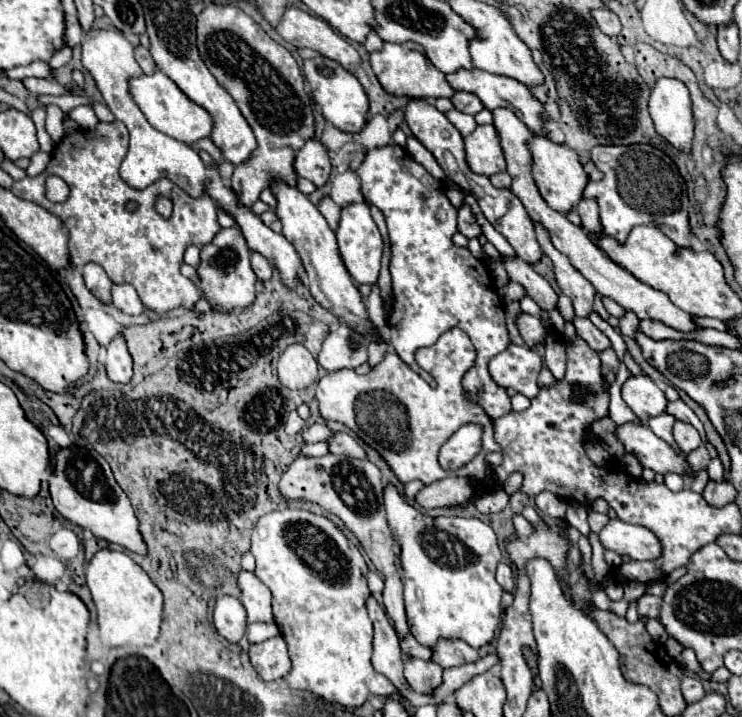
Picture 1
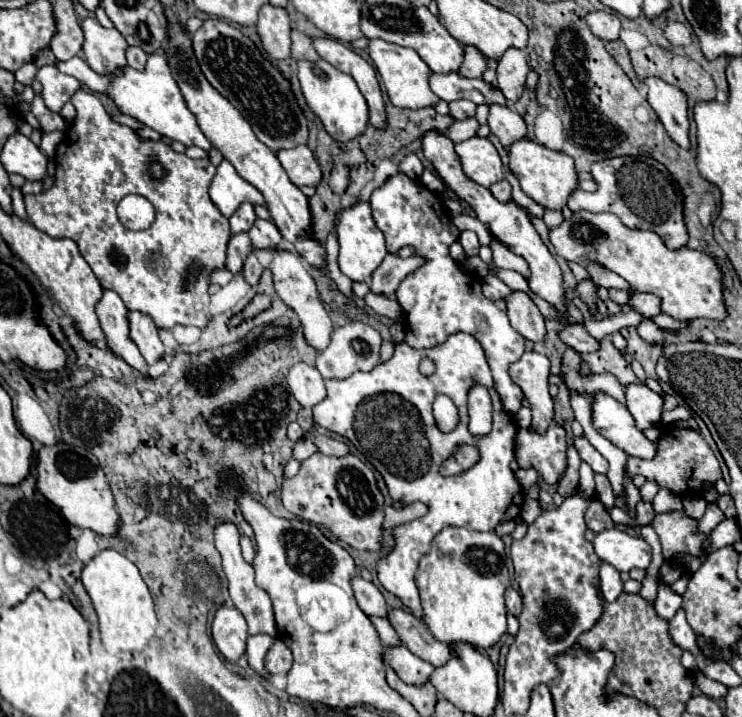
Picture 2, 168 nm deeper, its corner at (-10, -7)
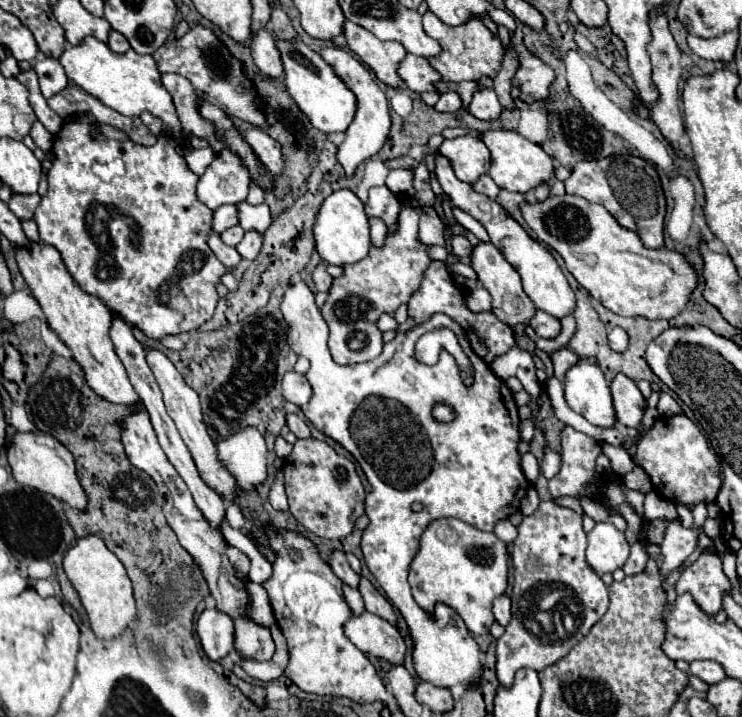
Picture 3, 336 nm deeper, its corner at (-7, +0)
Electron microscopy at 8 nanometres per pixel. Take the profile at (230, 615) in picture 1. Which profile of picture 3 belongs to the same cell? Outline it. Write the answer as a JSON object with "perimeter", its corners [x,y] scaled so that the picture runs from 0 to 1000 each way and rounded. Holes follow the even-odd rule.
{"perimeter":[[[274,851],[265,862],[265,890],[282,921],[298,921],[314,907],[314,865],[290,851]]]}

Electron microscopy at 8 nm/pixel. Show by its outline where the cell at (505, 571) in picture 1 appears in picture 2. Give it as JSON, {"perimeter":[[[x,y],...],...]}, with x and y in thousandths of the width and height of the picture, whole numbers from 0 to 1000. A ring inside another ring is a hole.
{"perimeter":[[[685,819],[685,824],[682,824],[682,849],[685,849],[685,855],[690,855],[695,861],[701,858],[701,849],[704,849],[704,833],[690,819]]]}

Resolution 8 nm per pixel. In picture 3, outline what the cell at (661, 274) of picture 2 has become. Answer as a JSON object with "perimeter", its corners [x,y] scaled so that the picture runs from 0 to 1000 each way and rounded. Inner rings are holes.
{"perimeter":[[[713,271],[713,273],[708,273],[708,282],[699,285],[699,293],[702,293],[702,301],[710,310],[710,315],[718,321],[721,332],[726,338],[743,343],[748,351],[753,351],[756,360],[761,363],[764,377],[775,385],[775,391],[799,416],[807,416],[818,432],[823,432],[834,441],[853,441],[853,444],[867,441],[875,446],[907,444],[923,430],[929,410],[939,399],[939,382],[926,368],[923,357],[912,354],[910,349],[899,349],[899,346],[883,346],[883,349],[869,346],[864,340],[864,332],[856,324],[834,315],[832,307],[810,285],[796,285],[794,279],[788,279],[783,273],[770,273],[770,271],[740,273],[737,279],[724,282]]]}

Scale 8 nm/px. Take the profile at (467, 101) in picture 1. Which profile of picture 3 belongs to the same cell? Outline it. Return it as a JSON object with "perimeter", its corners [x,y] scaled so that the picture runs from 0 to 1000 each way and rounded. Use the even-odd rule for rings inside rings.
{"perimeter":[[[600,128],[584,151],[589,156],[616,156],[621,151],[621,137],[613,128]]]}

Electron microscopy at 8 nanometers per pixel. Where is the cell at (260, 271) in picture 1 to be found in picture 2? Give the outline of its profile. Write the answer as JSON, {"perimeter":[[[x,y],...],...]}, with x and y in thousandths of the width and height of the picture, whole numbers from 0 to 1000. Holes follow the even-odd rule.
{"perimeter":[[[337,353],[337,356],[334,356],[334,361],[329,364],[329,378],[326,378],[329,389],[332,389],[337,397],[345,397],[345,395],[350,395],[353,378],[356,378],[356,372],[353,372],[353,370],[350,370],[350,364],[345,361],[345,356],[342,356],[342,353]]]}

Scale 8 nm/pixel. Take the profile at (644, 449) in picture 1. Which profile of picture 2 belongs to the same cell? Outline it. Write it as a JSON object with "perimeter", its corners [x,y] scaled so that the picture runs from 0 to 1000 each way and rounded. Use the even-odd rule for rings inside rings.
{"perimeter":[[[814,548],[801,551],[798,590],[809,607],[836,623],[844,635],[860,640],[879,640],[879,635],[884,635],[884,618],[871,612],[857,590],[852,590],[846,570]]]}

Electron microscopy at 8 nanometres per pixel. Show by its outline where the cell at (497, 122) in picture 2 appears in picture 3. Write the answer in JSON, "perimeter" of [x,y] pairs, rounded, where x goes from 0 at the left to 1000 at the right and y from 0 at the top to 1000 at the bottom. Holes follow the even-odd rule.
{"perimeter":[[[648,123],[637,131],[635,145],[629,148],[629,156],[648,167],[670,167],[675,162],[678,151],[675,151],[664,123]]]}

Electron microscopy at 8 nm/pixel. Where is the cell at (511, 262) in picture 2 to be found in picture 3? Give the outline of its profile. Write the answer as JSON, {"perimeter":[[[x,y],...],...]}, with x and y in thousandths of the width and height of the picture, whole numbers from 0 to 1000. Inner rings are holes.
{"perimeter":[[[608,287],[608,293],[611,293],[611,301],[613,301],[613,307],[624,315],[624,318],[629,318],[632,324],[637,324],[648,338],[659,338],[659,329],[656,329],[656,324],[654,324],[654,318],[637,304],[637,301],[632,301],[629,296],[624,296],[624,293],[619,293],[616,287]]]}

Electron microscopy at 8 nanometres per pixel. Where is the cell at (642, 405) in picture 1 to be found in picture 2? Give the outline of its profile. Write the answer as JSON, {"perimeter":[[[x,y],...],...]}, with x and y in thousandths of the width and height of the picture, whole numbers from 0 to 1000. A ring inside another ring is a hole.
{"perimeter":[[[852,534],[844,540],[844,568],[852,576],[857,596],[868,601],[892,587],[895,556],[868,534]]]}

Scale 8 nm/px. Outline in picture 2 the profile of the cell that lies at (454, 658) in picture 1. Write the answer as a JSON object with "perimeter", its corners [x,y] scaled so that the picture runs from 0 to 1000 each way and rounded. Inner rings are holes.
{"perimeter":[[[526,849],[523,866],[534,874],[542,897],[550,900],[550,905],[566,919],[582,925],[585,930],[596,930],[598,925],[604,925],[604,919],[609,919],[612,914],[609,900],[582,891],[582,883],[577,880],[577,874],[566,863],[561,863],[553,852]]]}

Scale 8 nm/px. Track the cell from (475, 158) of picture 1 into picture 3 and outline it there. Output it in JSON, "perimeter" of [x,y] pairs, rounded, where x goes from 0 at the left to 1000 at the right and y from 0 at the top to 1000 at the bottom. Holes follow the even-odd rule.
{"perimeter":[[[629,187],[611,195],[597,195],[592,215],[608,226],[611,240],[621,254],[637,257],[646,245],[659,240],[662,218],[656,204],[643,190]]]}

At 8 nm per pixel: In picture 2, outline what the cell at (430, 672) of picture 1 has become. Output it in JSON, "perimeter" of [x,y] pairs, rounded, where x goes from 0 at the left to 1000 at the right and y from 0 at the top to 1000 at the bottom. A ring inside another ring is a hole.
{"perimeter":[[[518,902],[518,922],[550,955],[569,958],[580,950],[580,941],[585,936],[585,930],[577,922],[569,922],[563,914],[555,914],[550,902]]]}

